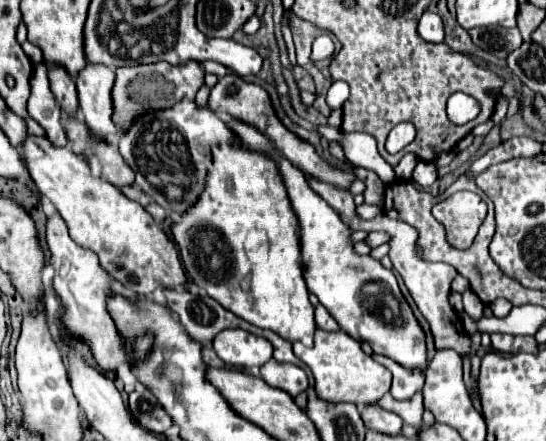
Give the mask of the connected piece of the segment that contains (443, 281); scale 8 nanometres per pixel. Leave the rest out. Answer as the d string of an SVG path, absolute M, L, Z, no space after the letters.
M309 179L309 185L325 201L329 201L329 205L333 205L333 209L337 209L337 213L341 213L341 217L345 217L345 223L349 225L349 229L365 231L365 233L383 231L383 233L389 235L389 259L393 263L393 269L399 271L399 275L403 277L403 281L405 281L405 285L407 285L407 289L409 289L415 305L419 307L419 311L427 319L427 323L431 327L431 333L433 333L433 339L435 339L435 347L437 349L455 349L457 353L467 355L469 353L469 335L465 333L465 329L463 329L457 313L451 309L451 305L447 301L447 295L451 291L451 281L457 275L457 271L451 265L447 265L447 263L427 263L427 261L421 261L417 257L417 249L415 249L417 231L411 225L407 225L407 223L403 223L399 219L389 219L383 213L379 213L371 221L365 221L365 219L357 217L355 203L353 203L353 197L351 197L349 191L337 189L337 187L313 181L313 179Z

